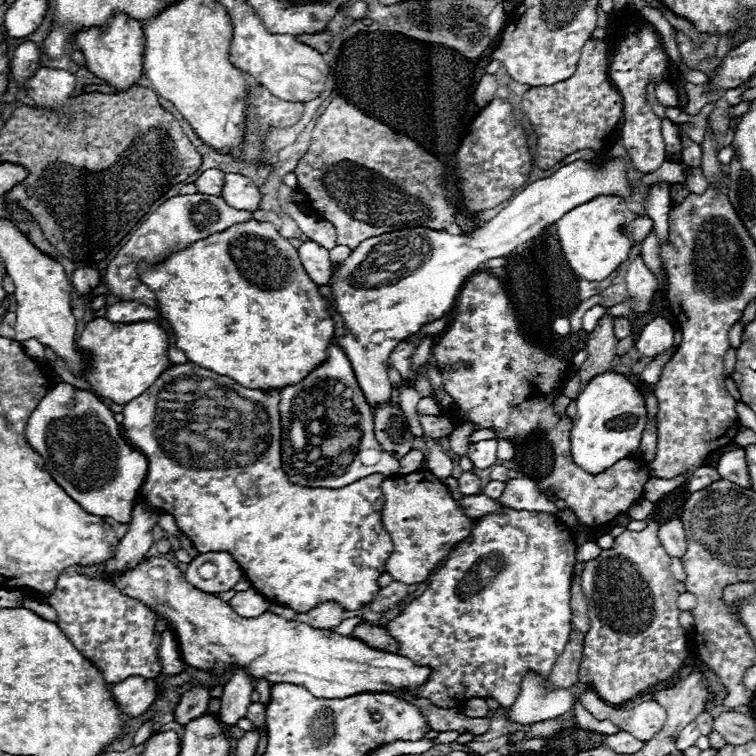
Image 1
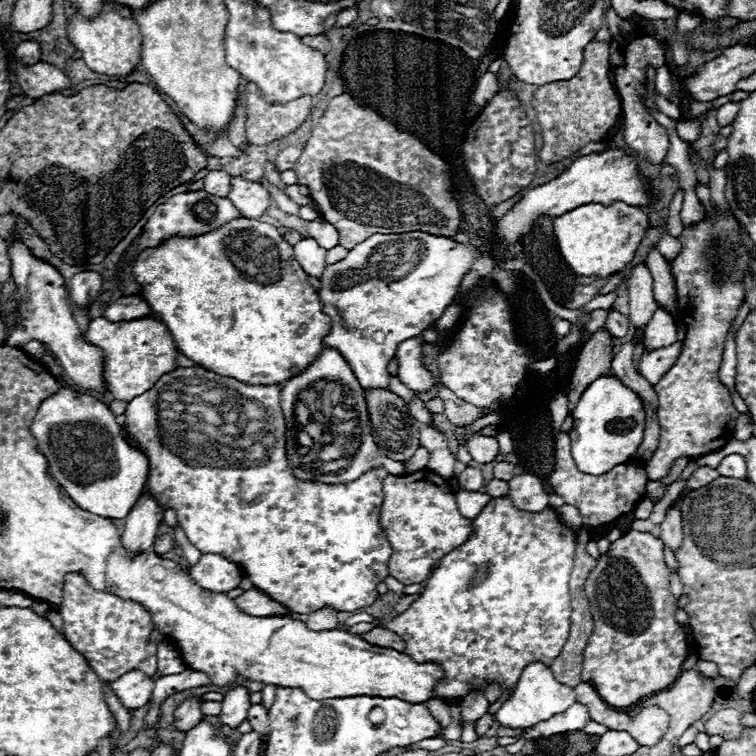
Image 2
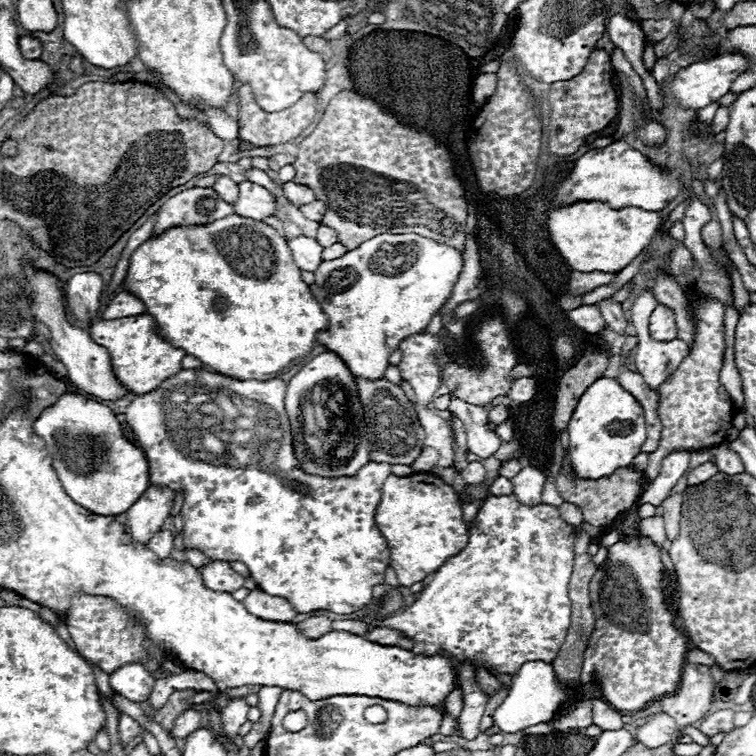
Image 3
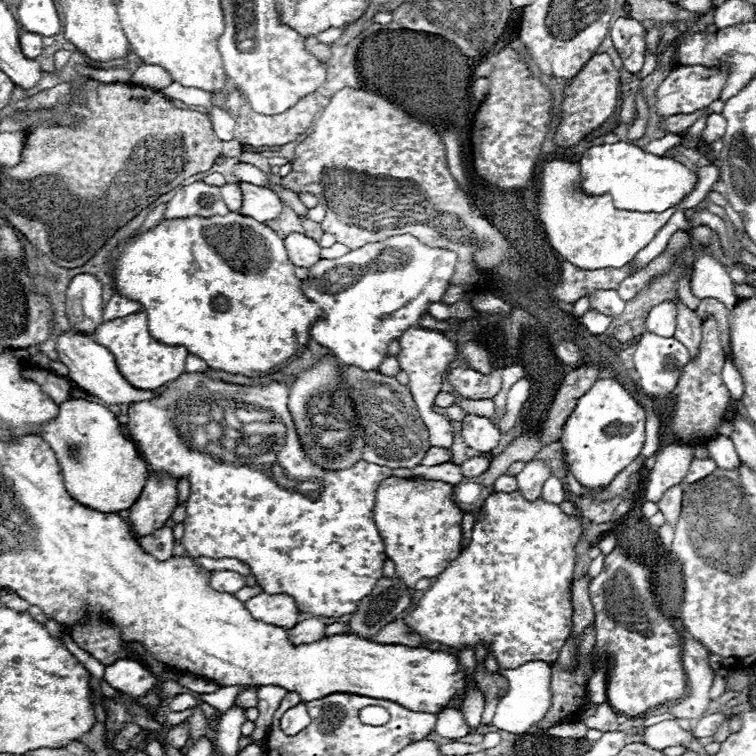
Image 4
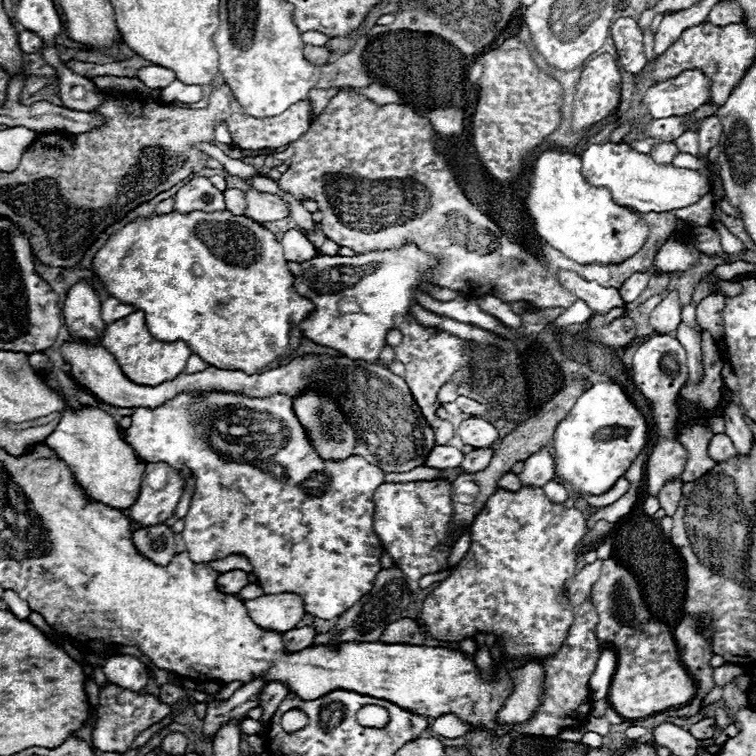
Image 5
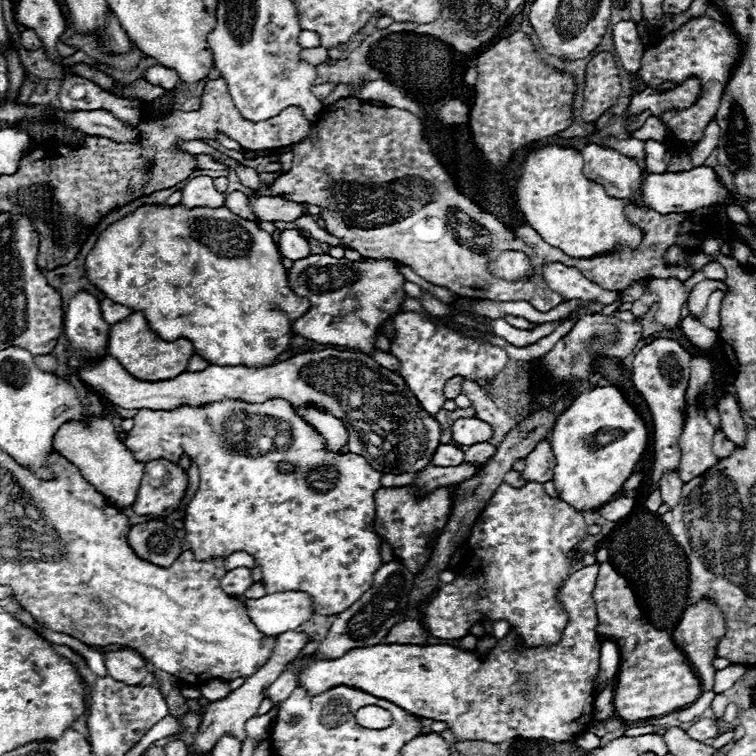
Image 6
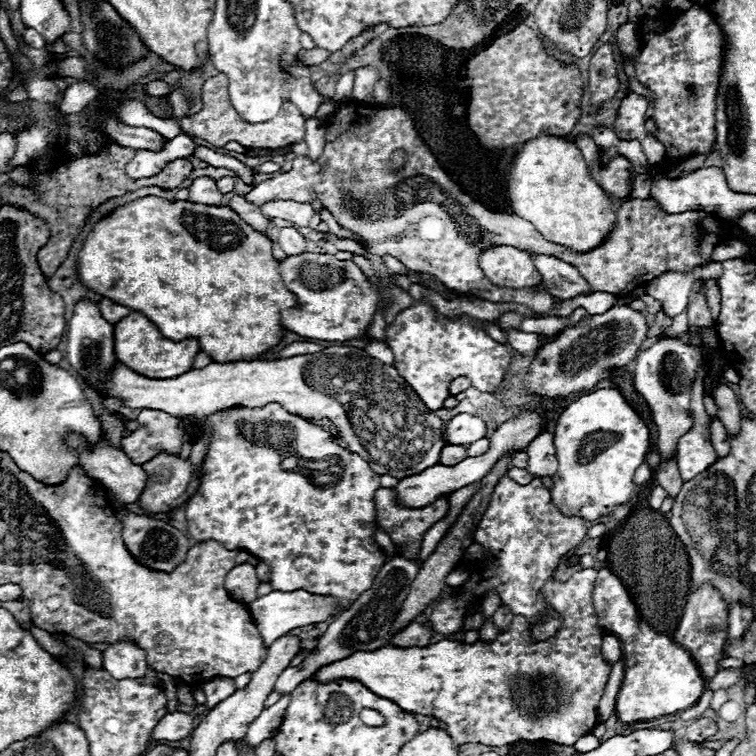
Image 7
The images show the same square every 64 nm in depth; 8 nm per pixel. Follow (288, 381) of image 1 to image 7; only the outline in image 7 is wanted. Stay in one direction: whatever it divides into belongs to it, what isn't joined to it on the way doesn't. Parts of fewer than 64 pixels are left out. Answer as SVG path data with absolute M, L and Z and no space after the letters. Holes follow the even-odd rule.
M140 198L136 202L130 202L128 206L118 208L116 212L112 212L110 216L102 218L94 230L88 234L88 240L84 244L84 250L80 254L80 262L78 262L78 270L80 270L80 278L82 282L92 288L94 292L102 294L104 298L110 298L116 304L128 306L136 312L142 312L158 330L164 338L168 340L186 340L186 338L194 338L200 344L200 350L206 352L214 362L226 364L226 362L240 362L240 360L254 360L260 354L268 354L274 352L274 348L282 342L286 328L282 326L282 318L280 312L288 310L288 308L296 308L300 302L298 298L284 286L282 274L280 274L280 262L274 258L272 254L272 242L266 234L256 232L250 224L246 224L234 210L230 210L228 206L206 206L206 204L192 204L192 202L172 202L172 200L162 200L162 198Z

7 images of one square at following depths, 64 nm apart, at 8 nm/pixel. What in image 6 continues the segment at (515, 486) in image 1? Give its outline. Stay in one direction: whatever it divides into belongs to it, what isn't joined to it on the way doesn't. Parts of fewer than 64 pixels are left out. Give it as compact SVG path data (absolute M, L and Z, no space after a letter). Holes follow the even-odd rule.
M544 440L540 442L530 454L526 460L526 468L522 472L522 478L526 482L548 482L552 480L554 476L554 466L556 466L556 460L554 460L554 452L552 452L552 446L550 446L550 440Z

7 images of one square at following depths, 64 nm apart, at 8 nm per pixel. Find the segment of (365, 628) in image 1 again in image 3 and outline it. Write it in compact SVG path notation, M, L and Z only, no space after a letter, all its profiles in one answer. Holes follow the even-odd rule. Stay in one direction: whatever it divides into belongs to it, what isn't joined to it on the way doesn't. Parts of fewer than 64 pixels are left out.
M374 628L374 630L366 632L364 638L370 642L376 642L376 644L382 644L382 646L398 646L398 648L406 648L406 650L412 648L412 640L392 628Z

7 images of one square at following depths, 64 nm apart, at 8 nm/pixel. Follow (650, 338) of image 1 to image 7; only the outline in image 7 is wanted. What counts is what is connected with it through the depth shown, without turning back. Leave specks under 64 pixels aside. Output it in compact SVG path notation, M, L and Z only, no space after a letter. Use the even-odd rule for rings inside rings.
M696 266L690 274L668 272L668 274L662 274L660 278L654 278L652 282L648 282L646 294L658 298L662 304L662 312L668 318L674 318L686 310L686 306L690 302L688 298L692 294L692 286L696 280L702 280L700 266Z

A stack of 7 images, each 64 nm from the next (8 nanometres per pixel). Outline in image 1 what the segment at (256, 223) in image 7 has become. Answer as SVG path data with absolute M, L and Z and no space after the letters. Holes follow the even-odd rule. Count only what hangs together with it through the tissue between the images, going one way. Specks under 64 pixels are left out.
M210 168L206 172L200 174L200 178L194 182L196 188L198 188L198 194L216 194L220 196L222 192L222 180L224 178L224 172L216 170L216 168Z

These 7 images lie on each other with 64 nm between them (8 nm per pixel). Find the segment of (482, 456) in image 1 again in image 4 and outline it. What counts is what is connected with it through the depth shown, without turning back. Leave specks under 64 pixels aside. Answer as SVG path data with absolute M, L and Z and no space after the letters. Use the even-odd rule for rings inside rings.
M466 414L462 422L462 440L466 442L468 448L480 452L480 454L490 454L498 444L500 444L500 432L492 420L476 414Z

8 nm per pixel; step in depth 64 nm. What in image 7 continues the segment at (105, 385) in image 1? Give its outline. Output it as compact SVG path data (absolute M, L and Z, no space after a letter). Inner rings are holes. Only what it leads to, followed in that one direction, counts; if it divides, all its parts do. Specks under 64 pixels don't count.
M132 312L126 318L122 318L118 324L114 324L114 354L116 360L134 370L140 376L146 378L176 378L190 370L196 354L200 352L198 340L168 340L160 334L160 330L142 314Z

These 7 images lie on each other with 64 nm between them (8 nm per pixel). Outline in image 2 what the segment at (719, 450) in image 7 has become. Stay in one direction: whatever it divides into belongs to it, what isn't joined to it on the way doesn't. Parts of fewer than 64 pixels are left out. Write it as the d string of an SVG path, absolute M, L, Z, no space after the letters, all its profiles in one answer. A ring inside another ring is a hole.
M742 454L724 456L722 462L718 464L718 472L720 472L720 476L746 480L746 460L744 460L744 456Z

